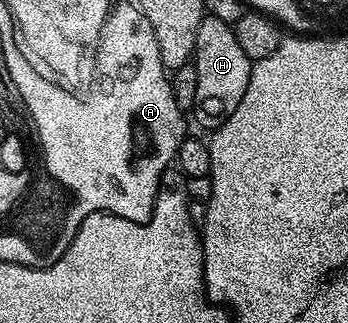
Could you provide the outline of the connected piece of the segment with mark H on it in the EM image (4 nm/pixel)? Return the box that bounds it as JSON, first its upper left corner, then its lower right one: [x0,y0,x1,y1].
[191,16,253,132]

